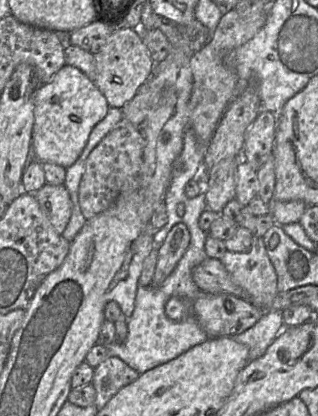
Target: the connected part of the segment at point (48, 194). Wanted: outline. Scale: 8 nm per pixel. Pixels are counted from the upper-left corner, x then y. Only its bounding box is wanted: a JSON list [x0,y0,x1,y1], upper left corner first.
[34,183,72,234]

